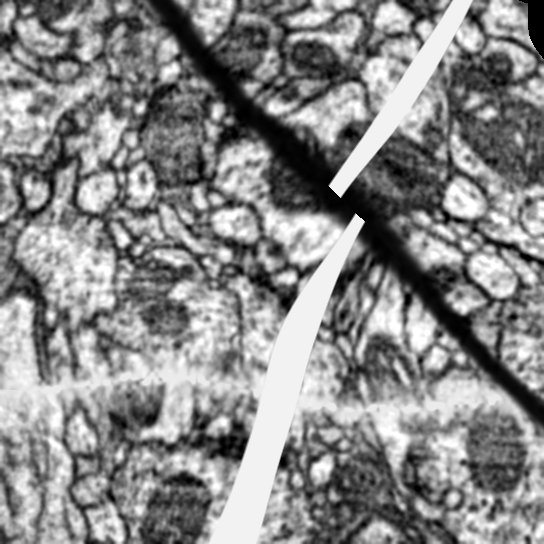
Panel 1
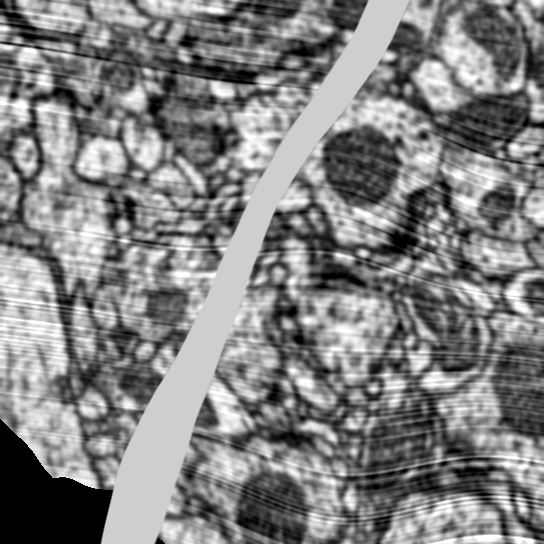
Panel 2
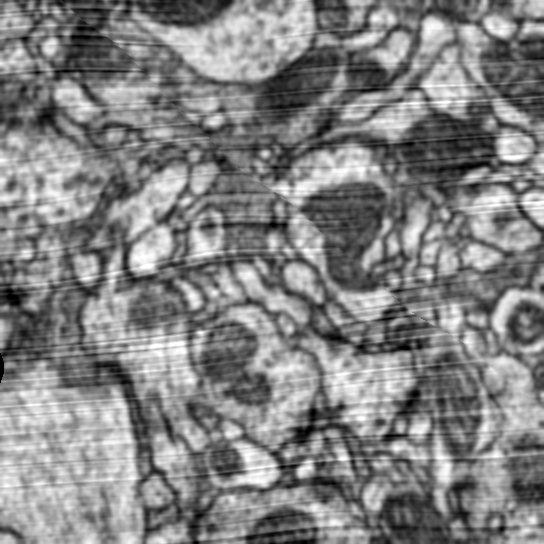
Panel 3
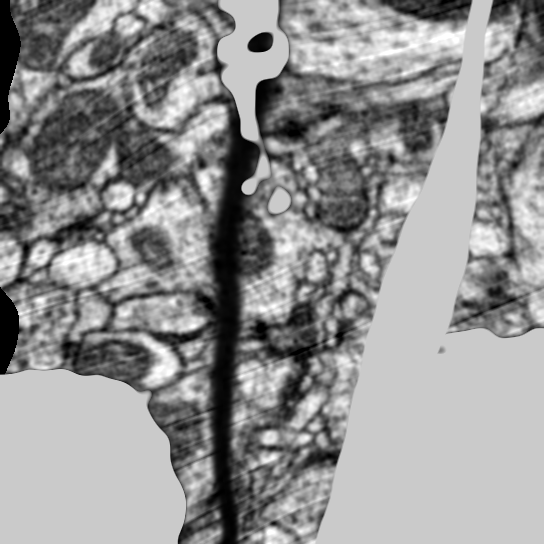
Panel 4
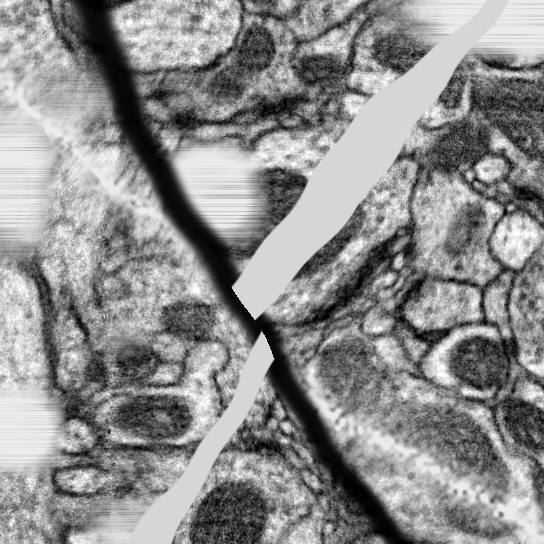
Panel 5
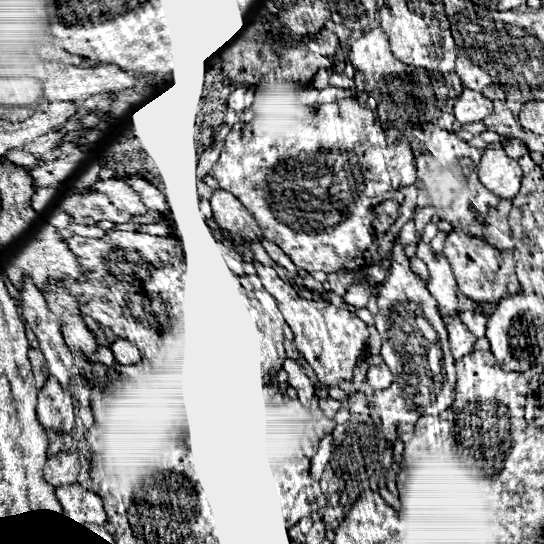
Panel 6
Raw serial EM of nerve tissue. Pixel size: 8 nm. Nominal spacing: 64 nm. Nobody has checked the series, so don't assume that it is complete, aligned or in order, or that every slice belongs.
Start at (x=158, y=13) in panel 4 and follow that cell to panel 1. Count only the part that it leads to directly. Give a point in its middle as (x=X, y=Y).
(x=393, y=18)

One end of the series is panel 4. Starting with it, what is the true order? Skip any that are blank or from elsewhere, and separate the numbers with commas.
4, 5, 2, 6, 1, 3

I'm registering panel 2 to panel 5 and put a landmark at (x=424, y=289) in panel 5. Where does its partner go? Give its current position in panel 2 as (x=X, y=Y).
(x=472, y=242)

